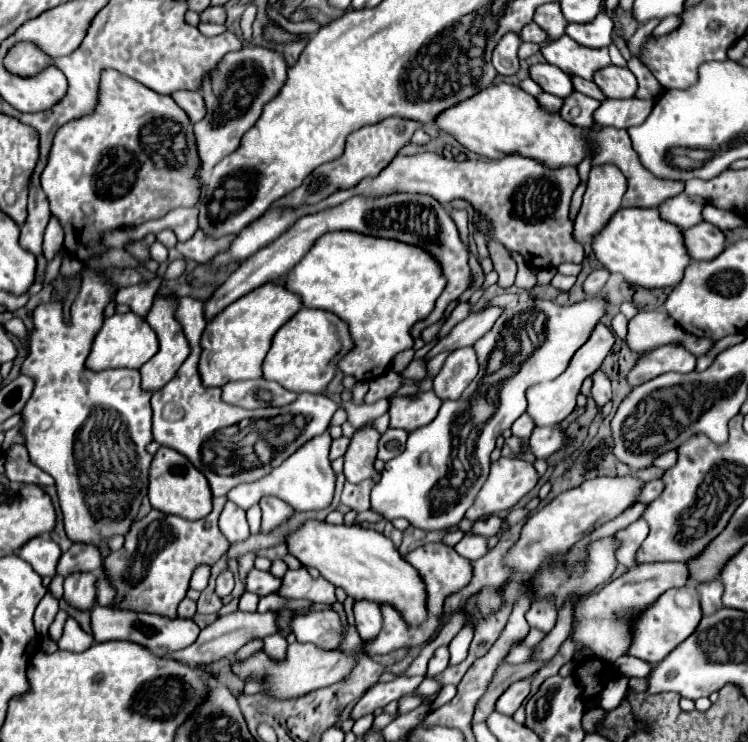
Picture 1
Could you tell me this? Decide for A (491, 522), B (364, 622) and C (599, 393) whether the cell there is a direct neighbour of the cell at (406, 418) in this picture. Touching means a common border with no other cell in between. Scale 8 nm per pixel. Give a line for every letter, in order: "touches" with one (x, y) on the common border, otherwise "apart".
A: apart
B: apart
C: apart

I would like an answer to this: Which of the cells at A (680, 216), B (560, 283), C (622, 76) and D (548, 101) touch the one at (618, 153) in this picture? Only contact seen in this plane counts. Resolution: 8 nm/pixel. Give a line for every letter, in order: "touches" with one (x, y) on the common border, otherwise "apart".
A: touches (671, 197)
B: apart
C: apart
D: touches (544, 107)

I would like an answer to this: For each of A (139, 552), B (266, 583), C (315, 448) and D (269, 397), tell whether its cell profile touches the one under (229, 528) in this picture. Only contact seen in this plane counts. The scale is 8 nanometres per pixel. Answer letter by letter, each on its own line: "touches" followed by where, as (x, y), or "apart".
A: touches (219, 526)
B: apart
C: touches (237, 505)
D: apart

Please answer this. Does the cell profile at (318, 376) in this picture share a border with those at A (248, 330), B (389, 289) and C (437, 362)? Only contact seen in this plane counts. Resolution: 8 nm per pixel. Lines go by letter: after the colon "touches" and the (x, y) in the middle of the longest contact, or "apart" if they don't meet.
A: touches (273, 338)
B: touches (343, 321)
C: apart

